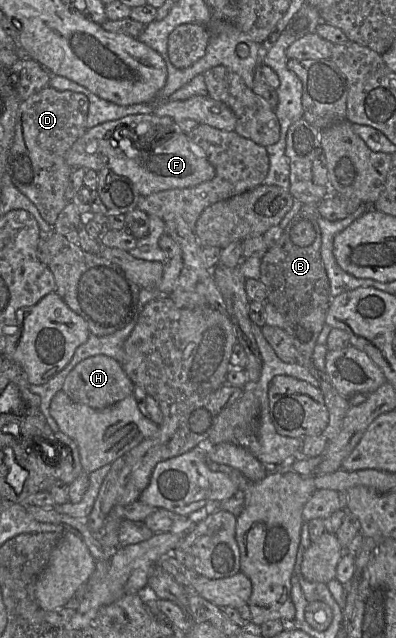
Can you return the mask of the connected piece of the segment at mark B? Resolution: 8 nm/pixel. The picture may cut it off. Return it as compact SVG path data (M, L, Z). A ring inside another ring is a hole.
M302 204L299 212L292 218L276 244L268 248L261 259L259 280L266 288L267 301L284 317L284 331L291 338L296 349L297 363L305 367L320 383L329 421L322 435L330 442L340 433L344 417L350 408L348 399L341 396L332 385L326 372L318 370L313 363L313 351L318 336L325 323L325 316L333 299L330 295L330 283L321 258L321 230L318 224L318 204Z

